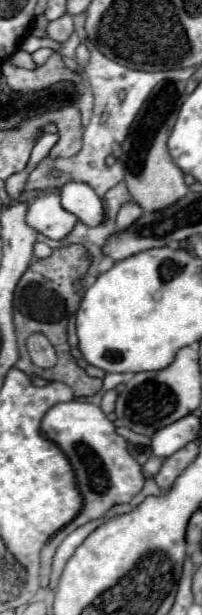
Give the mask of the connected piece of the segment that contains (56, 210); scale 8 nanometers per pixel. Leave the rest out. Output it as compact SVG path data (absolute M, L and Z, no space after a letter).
M52 188L46 194L40 194L30 200L26 222L36 232L52 240L62 240L66 234L70 234L78 218L62 208L58 188Z

